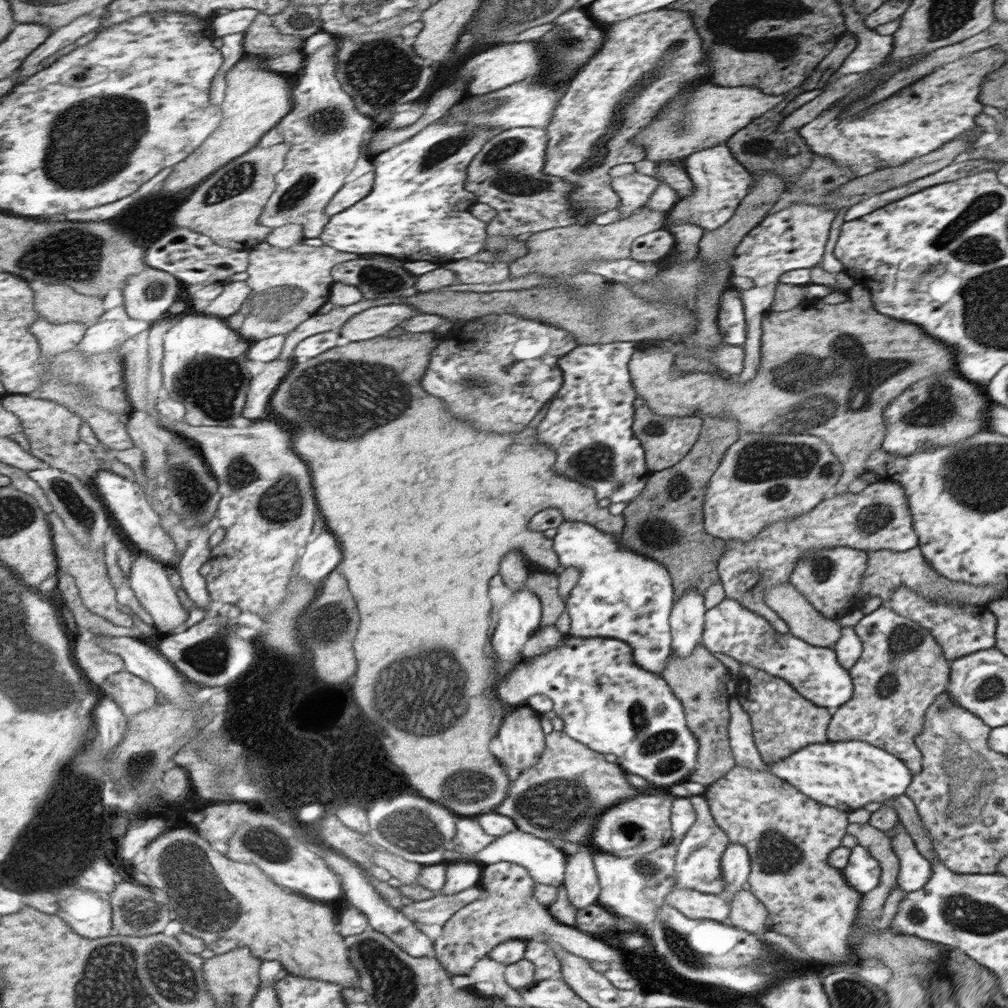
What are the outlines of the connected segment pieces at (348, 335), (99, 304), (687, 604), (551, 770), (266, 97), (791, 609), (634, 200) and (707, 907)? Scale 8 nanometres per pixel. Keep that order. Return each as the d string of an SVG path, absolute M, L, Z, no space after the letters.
M388 304L380 305L376 307L368 308L357 316L354 316L350 321L344 324L344 327L340 329L341 336L345 342L360 343L361 341L374 339L380 336L386 336L388 331L392 330L398 324L404 324L407 320L410 320L412 316L415 316L418 312L414 306L408 306L408 304Z
M38 284L36 288L40 290L36 290L34 308L50 324L76 321L91 326L106 312L104 296L80 294L66 284Z
M696 586L688 588L684 596L678 597L671 614L672 644L678 656L690 656L696 644L702 642L706 606L704 595Z
M552 731L546 735L547 746L537 764L527 771L520 772L517 780L512 782L510 795L496 809L496 813L506 816L515 822L523 832L534 834L537 838L582 844L596 828L599 819L604 816L606 808L612 808L628 798L636 796L636 788L628 784L624 770L612 762L604 760L604 754L588 748L564 731Z
M247 56L239 65L240 68L228 74L224 128L220 128L220 132L216 132L216 136L212 136L212 140L208 140L208 144L204 144L204 148L196 152L196 156L190 156L188 160L184 160L184 164L176 166L174 174L166 182L166 188L164 188L166 194L178 194L196 184L206 182L220 168L224 168L226 164L234 162L236 158L248 154L254 146L258 146L260 140L292 112L295 106L292 100L295 96L292 94L295 92L290 80L286 80L281 73L272 72L270 68L267 68L266 61L268 58L264 56Z
M780 583L776 586L768 587L766 604L783 617L790 626L792 636L799 637L800 640L807 641L808 644L816 645L820 648L832 648L834 644L842 638L842 627L834 620L825 617L792 583Z
M639 172L610 178L610 185L621 198L620 219L628 219L636 208L644 207L652 193L658 187L659 179Z
M674 886L666 897L668 904L675 906L692 920L713 920L727 922L731 914L731 905L718 895L698 892L692 888Z

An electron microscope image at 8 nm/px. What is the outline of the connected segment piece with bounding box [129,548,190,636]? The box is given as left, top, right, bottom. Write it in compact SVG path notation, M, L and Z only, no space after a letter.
M140 548L131 552L131 558L133 563L129 575L130 585L134 587L134 592L136 592L138 600L142 602L142 606L150 613L153 626L164 636L170 635L171 630L178 626L182 628L186 620L190 618L190 612L186 610L186 606L179 596L179 590L170 580L169 565Z

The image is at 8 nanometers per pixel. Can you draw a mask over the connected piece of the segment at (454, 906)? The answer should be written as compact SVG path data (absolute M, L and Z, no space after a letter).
M474 885L462 892L442 896L436 894L430 899L414 901L408 905L397 905L399 912L410 914L414 922L424 924L444 924L455 912L475 900L482 899L485 890L480 885Z

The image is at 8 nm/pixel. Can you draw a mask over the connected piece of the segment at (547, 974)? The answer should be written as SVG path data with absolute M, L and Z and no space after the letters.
M527 940L524 959L534 963L535 982L550 979L554 973L562 972L562 962L547 942Z

